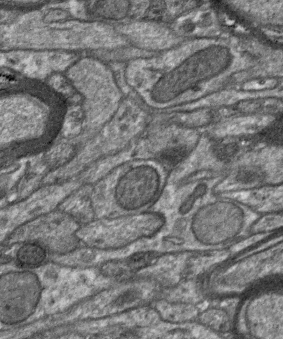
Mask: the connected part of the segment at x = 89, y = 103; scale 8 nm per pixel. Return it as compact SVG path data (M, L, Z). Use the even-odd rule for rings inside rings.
M81 54L77 62L70 66L64 73L76 92L83 96L82 107L84 112L83 129L76 139L76 150L79 143L84 143L95 136L108 122L118 109L123 98L122 92L117 86L112 70L107 63L89 54Z

